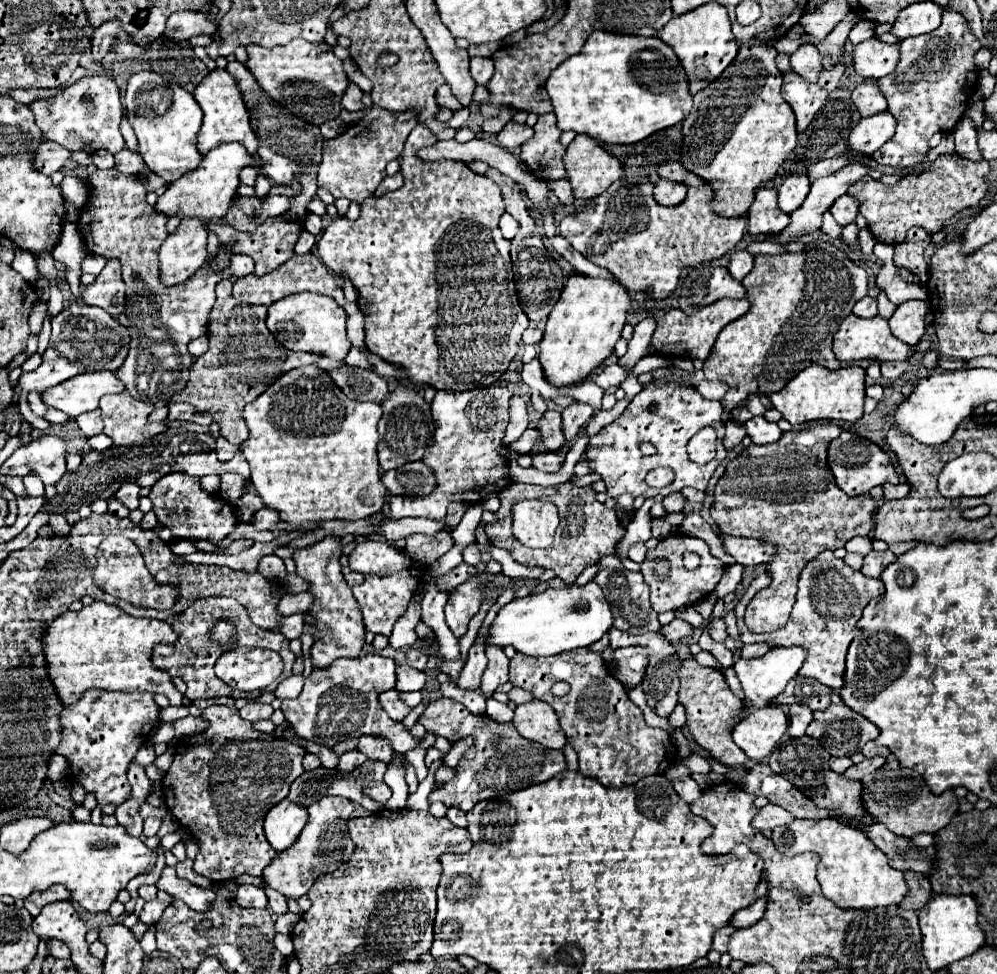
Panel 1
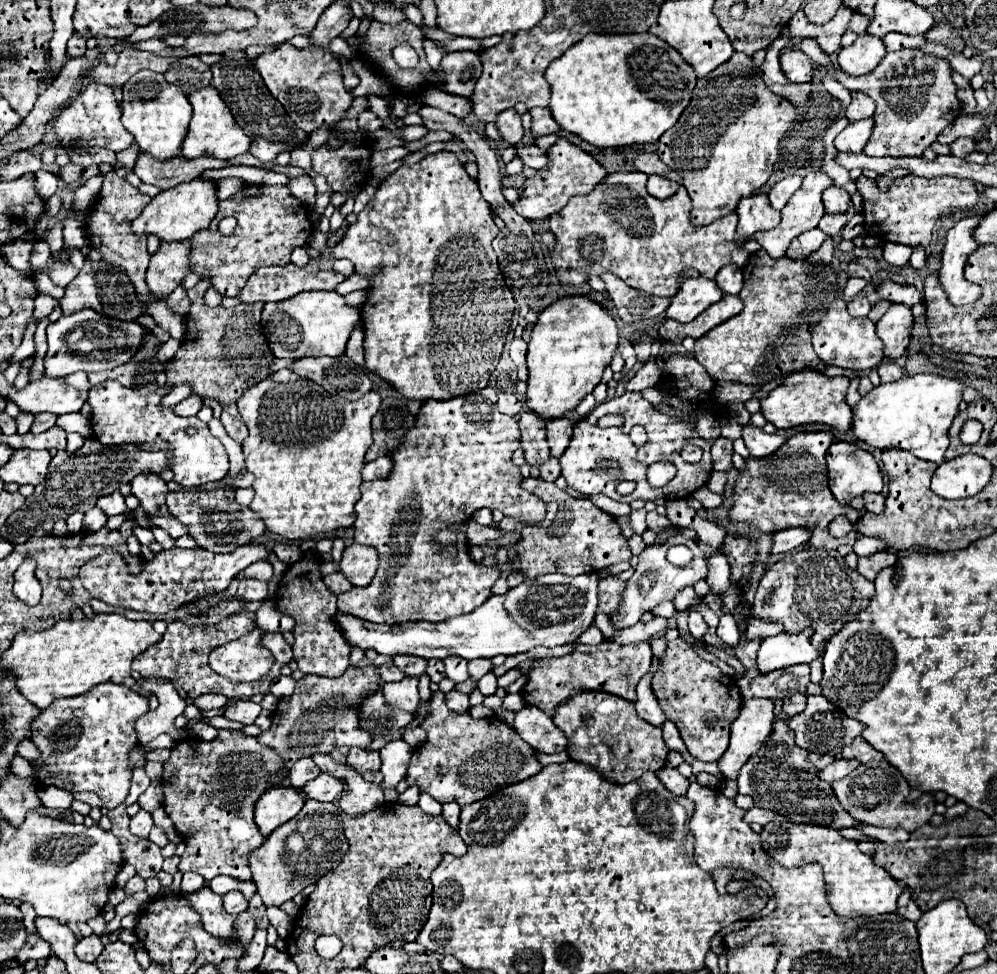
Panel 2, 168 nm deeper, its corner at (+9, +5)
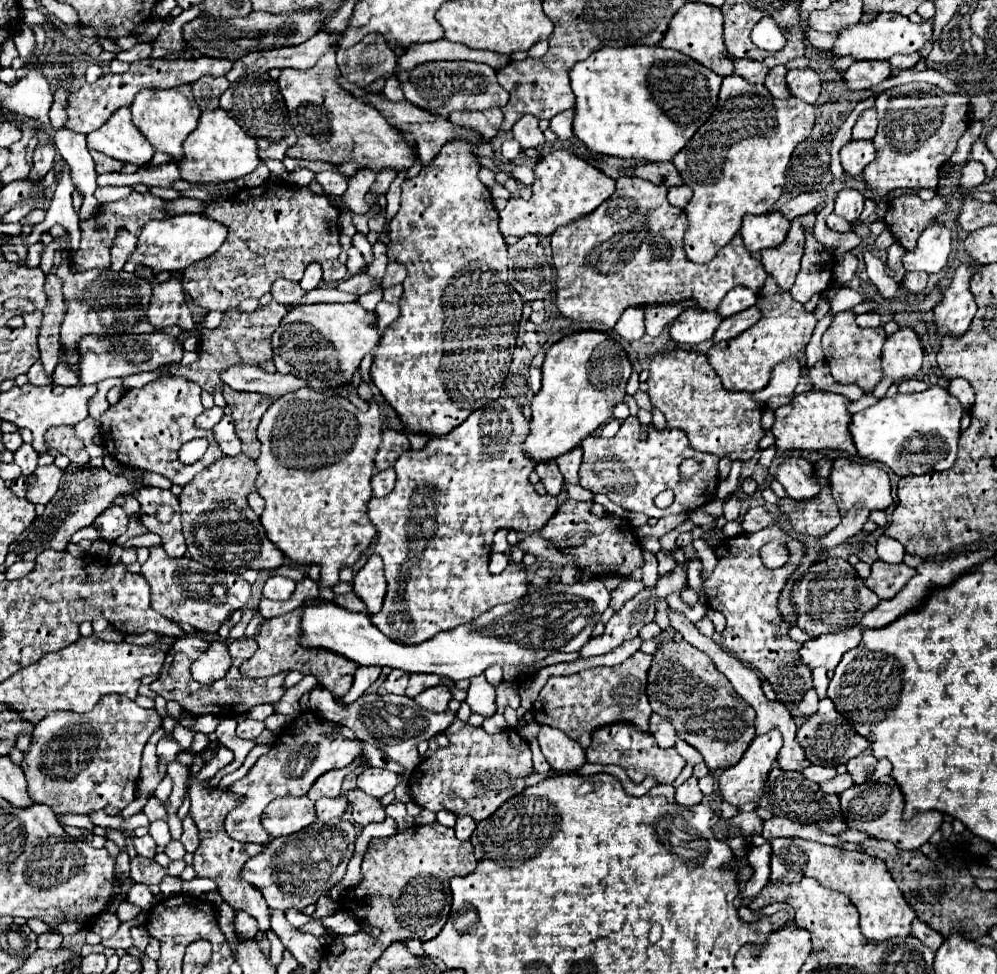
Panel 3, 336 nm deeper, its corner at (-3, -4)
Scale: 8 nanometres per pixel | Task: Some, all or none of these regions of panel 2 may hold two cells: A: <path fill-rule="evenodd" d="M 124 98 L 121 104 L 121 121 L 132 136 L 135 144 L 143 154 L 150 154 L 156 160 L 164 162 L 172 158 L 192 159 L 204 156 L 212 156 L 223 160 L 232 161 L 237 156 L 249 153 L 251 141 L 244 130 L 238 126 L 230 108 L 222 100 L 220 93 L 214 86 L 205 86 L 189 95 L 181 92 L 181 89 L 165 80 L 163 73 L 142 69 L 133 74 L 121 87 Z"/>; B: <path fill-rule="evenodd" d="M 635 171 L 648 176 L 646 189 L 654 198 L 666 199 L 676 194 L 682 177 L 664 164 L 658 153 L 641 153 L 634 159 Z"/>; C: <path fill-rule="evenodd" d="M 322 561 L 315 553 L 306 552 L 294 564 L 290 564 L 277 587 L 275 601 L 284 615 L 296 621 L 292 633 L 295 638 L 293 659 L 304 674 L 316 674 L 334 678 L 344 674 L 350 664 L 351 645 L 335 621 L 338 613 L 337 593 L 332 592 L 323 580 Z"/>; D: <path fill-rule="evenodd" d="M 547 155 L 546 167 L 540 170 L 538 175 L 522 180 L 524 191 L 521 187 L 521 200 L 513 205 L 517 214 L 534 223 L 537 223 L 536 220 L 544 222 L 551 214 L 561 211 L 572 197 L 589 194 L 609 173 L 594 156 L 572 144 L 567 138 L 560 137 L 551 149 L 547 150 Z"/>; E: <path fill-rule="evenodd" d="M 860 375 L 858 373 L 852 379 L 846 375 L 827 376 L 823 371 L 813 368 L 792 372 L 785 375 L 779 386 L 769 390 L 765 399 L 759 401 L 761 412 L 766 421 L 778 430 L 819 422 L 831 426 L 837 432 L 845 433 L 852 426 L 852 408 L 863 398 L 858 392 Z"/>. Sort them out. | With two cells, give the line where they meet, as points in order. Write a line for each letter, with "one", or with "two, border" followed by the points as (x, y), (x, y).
A: two, border (187, 95), (192, 114), (181, 144), (181, 155), (184, 158)
B: two, border (648, 176), (650, 174), (659, 174), (674, 180), (678, 185)
C: one
D: one
E: two, border (851, 379), (845, 390), (845, 402), (851, 408)

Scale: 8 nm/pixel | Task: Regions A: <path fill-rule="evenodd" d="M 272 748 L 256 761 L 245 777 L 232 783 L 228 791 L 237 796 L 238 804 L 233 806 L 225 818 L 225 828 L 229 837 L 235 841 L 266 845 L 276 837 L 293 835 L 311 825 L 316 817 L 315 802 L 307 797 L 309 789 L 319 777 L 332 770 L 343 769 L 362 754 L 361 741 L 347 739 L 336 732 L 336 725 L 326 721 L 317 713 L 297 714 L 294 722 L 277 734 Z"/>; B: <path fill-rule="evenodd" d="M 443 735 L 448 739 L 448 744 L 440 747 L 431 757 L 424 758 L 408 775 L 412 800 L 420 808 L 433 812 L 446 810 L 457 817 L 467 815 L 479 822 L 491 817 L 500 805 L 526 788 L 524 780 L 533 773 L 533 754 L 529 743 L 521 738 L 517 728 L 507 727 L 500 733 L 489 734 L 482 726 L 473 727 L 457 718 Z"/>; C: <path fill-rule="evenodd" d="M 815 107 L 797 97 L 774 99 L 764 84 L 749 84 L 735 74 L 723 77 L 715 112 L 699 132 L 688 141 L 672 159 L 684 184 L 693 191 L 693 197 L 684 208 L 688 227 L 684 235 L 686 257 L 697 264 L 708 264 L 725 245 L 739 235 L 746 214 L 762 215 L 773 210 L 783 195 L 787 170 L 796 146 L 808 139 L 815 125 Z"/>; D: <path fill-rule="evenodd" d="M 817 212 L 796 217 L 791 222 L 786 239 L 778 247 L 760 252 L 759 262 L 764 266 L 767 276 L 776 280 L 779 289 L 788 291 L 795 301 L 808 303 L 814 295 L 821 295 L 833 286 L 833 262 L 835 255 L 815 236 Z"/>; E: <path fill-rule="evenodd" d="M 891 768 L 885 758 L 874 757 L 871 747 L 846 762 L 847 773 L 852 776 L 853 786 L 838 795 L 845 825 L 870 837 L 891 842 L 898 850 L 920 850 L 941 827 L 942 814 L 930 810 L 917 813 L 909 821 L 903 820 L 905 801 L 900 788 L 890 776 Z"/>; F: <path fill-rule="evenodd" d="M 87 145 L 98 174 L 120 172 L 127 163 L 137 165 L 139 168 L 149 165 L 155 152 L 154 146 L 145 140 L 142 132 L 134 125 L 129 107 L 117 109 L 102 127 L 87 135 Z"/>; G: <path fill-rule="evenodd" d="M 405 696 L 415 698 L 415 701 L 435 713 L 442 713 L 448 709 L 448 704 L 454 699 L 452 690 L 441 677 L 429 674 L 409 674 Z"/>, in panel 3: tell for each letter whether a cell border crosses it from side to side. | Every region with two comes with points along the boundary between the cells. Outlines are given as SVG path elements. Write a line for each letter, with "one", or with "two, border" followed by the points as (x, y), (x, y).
A: two, border (306, 796), (279, 795), (263, 809), (260, 815), (261, 824), (275, 837)
B: one
C: one
D: two, border (800, 217), (799, 224), (804, 233), (804, 246), (800, 259), (800, 268), (789, 291)
E: two, border (889, 775), (883, 775), (872, 782), (853, 785)
F: two, border (90, 150), (94, 148), (126, 163)
G: two, border (442, 681), (434, 686), (425, 688), (415, 698)

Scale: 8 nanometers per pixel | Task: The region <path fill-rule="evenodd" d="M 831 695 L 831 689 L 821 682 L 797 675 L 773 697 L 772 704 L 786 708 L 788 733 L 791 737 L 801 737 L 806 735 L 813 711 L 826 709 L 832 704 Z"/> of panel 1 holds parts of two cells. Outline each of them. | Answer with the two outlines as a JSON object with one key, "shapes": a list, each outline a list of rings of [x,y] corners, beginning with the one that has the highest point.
{"shapes":[[[[797,675],[789,680],[781,693],[773,697],[772,704],[783,708],[798,704],[816,711],[826,709],[832,704],[831,695],[831,689],[821,682]]],[[[798,704],[786,708],[788,716],[788,733],[791,737],[806,735],[807,726],[811,723],[813,711]]]]}

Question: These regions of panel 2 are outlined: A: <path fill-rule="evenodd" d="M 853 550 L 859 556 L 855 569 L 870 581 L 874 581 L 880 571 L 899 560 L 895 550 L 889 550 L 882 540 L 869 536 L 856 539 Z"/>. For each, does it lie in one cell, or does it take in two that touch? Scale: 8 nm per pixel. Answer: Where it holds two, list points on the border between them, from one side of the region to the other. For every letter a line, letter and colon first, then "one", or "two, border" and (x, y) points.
A: two, border (888, 550), (876, 551), (859, 557)

